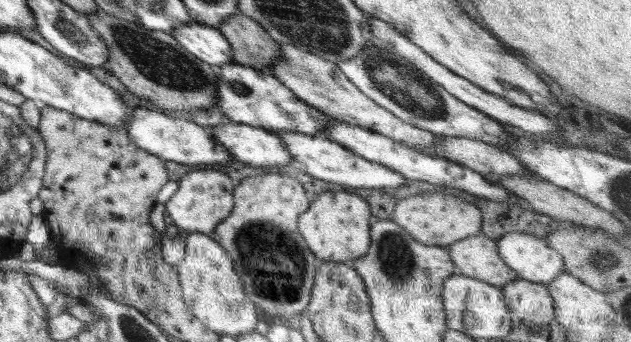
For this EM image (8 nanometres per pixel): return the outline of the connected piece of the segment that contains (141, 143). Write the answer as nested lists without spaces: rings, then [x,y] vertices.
[[[141,107],[133,108],[133,117],[125,129],[137,148],[163,161],[181,164],[225,164],[229,160],[234,160],[221,144],[214,142],[209,128],[175,118],[170,113],[153,112]]]

